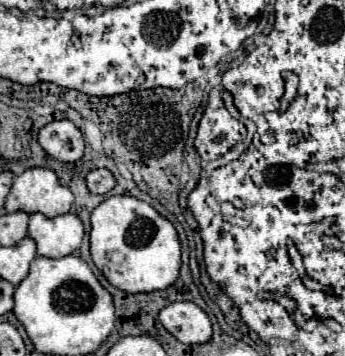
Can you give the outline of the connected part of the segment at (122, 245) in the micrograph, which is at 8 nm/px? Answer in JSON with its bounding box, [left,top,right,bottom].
[90,197,182,293]

